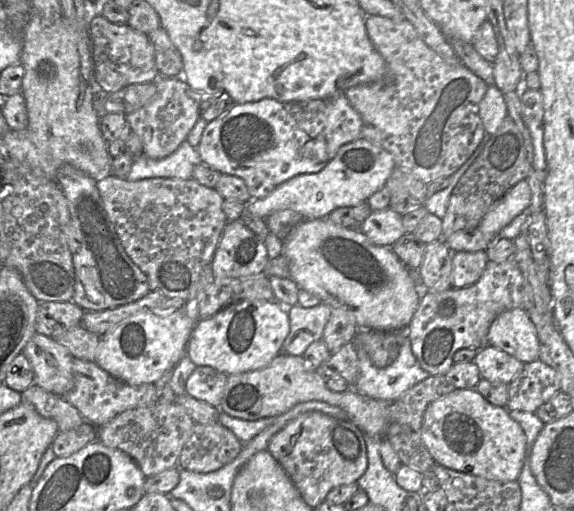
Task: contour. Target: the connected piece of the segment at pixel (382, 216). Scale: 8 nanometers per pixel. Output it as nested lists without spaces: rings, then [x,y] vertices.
[[[389,207],[372,212],[360,224],[360,230],[372,243],[386,247],[392,247],[405,234],[402,215]]]

